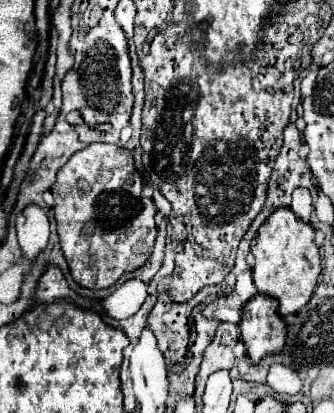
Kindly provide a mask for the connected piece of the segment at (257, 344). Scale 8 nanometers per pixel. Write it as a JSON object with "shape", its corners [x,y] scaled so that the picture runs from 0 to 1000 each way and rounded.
{"shape":[[[769,709],[722,748],[722,826],[740,840],[740,860],[757,879],[775,879],[793,860],[835,855],[835,845],[847,845],[853,835],[859,787],[829,743],[835,734],[823,729],[823,719]]]}

